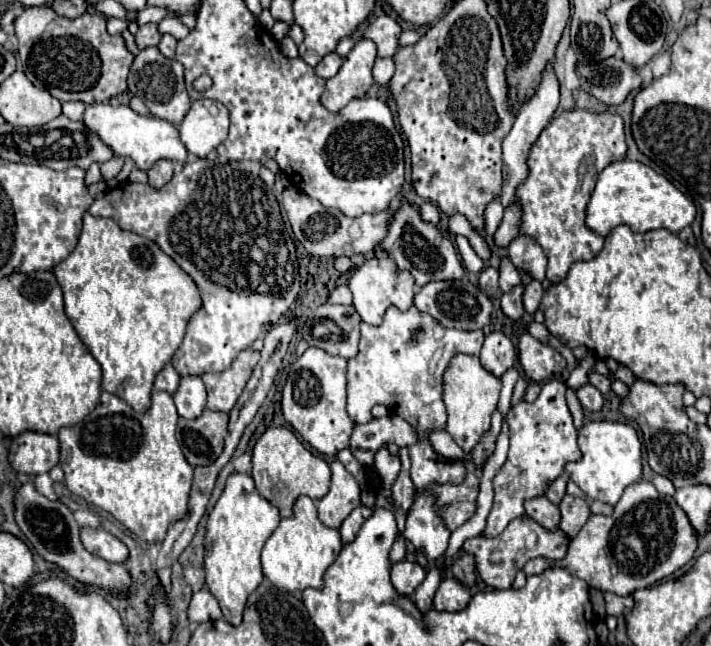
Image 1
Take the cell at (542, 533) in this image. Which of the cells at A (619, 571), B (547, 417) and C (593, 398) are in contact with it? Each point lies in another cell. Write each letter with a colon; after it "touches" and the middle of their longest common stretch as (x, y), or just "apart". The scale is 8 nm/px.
A: touches (549, 559)
B: touches (504, 528)
C: apart

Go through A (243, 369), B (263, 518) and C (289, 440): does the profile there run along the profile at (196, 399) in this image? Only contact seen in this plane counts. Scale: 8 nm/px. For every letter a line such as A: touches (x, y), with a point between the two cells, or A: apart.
A: touches (205, 390)
B: apart
C: apart

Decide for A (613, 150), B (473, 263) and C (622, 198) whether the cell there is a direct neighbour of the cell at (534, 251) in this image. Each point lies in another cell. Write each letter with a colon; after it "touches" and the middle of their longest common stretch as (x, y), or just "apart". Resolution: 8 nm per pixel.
A: touches (540, 247)
B: apart
C: apart

